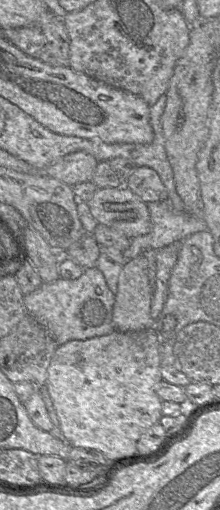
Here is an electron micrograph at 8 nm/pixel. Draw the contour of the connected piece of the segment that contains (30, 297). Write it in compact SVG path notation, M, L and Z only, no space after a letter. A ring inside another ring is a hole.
M97 267L84 269L83 274L74 280L60 277L51 283L43 283L37 290L23 297L27 314L46 328L58 346L71 340L90 339L114 331L114 302L115 295Z

